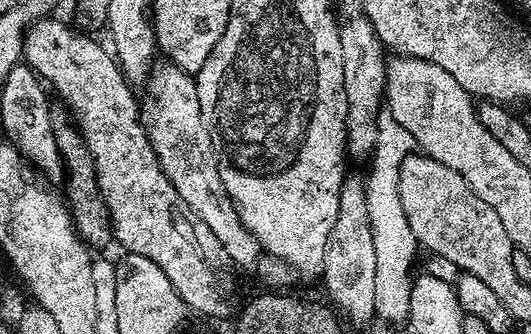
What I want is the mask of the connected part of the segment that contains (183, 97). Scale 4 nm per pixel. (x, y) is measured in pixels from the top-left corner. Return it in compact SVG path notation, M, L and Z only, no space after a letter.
M157 64L150 73L156 101L143 102L142 105L142 124L158 155L162 171L170 183L174 183L174 191L182 195L186 207L190 207L190 211L194 211L194 215L198 215L198 219L214 231L218 243L226 247L226 255L230 255L237 270L256 269L262 280L278 280L286 273L285 266L277 257L262 255L260 240L242 223L236 205L222 184L222 175L218 175L214 143L210 139L210 131L206 131L206 123L202 123L202 107L198 107L195 76L182 71L177 65L163 64Z

